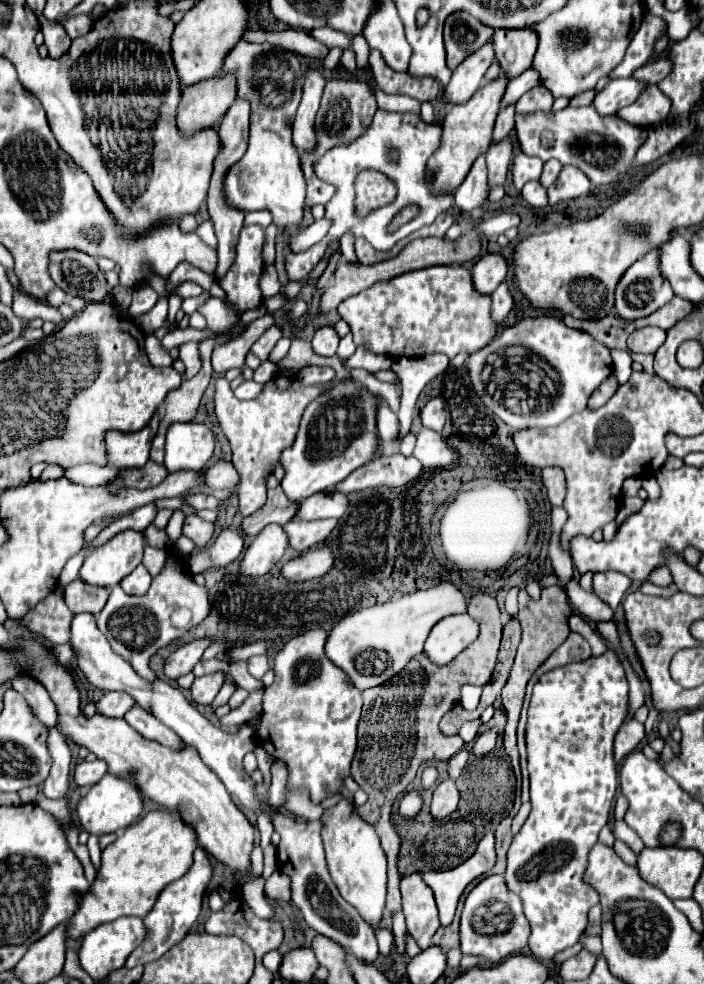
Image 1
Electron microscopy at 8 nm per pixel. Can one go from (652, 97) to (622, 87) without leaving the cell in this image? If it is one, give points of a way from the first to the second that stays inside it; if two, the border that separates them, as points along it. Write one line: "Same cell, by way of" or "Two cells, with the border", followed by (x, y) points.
Two cells, with the border (617, 115), (621, 108), (633, 104), (650, 85)

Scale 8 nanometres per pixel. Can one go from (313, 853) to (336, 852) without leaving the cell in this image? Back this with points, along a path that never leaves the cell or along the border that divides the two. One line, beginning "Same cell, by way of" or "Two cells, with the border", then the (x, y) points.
Two cells, with the border (322, 819), (324, 828), (321, 836), (332, 879), (337, 885), (341, 896), (355, 908), (358, 915), (369, 925)

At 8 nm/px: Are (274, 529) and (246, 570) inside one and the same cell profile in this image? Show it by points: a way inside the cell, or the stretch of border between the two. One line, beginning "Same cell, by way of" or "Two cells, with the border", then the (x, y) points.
Same cell, by way of (262, 549)

